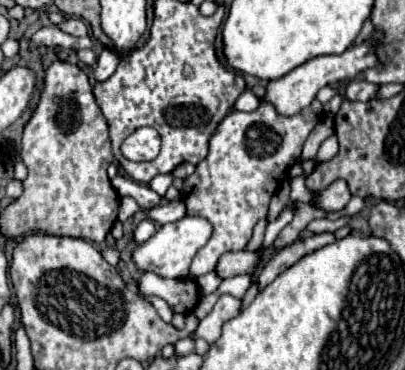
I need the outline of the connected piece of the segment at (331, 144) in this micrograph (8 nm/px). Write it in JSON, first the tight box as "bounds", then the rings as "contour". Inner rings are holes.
{"bounds":[316,134,338,163],"contour":[[[332,134],[328,140],[322,142],[316,159],[320,163],[334,158],[336,154],[338,154],[338,140],[336,140],[336,136]]]}

